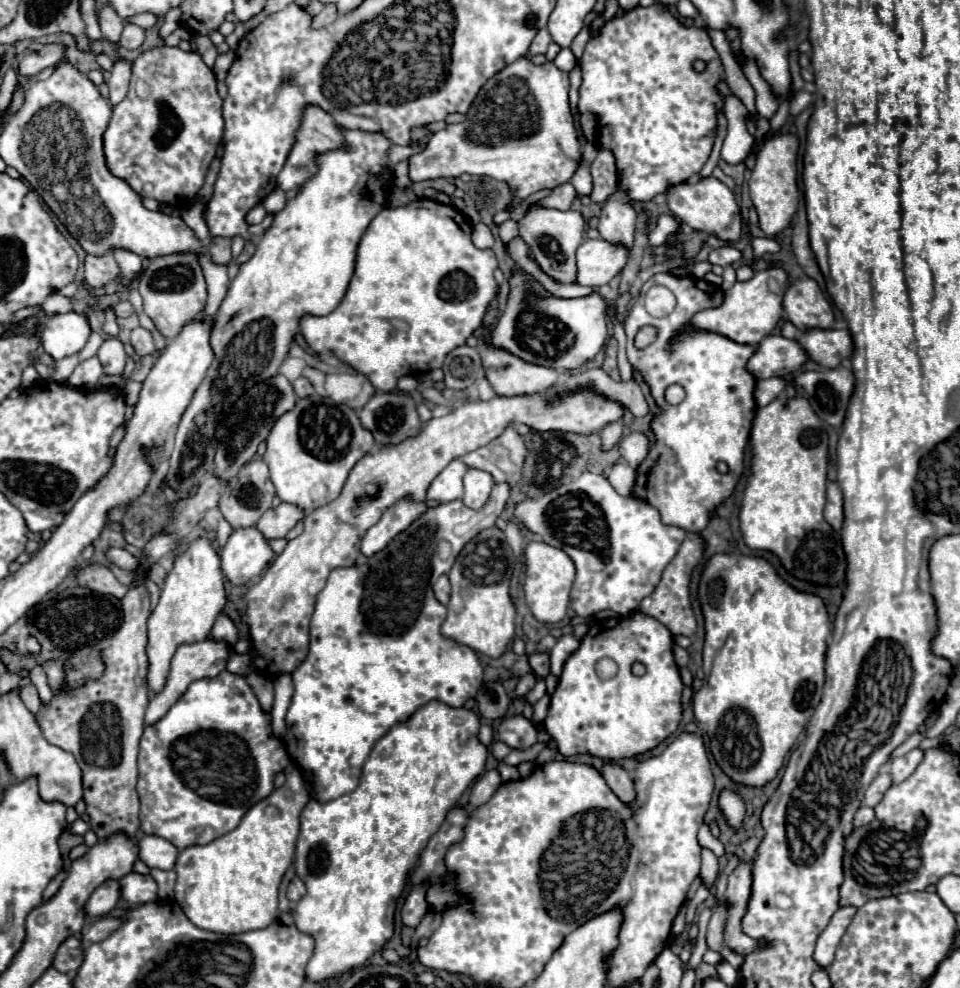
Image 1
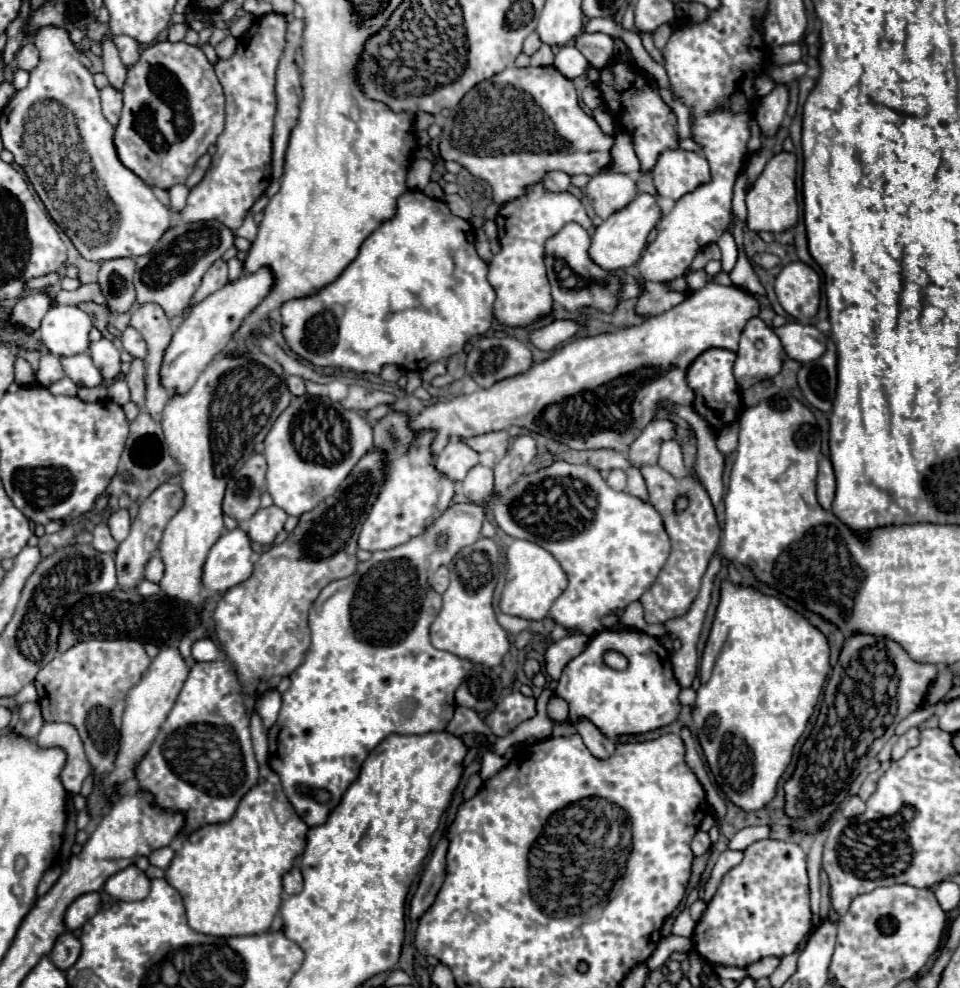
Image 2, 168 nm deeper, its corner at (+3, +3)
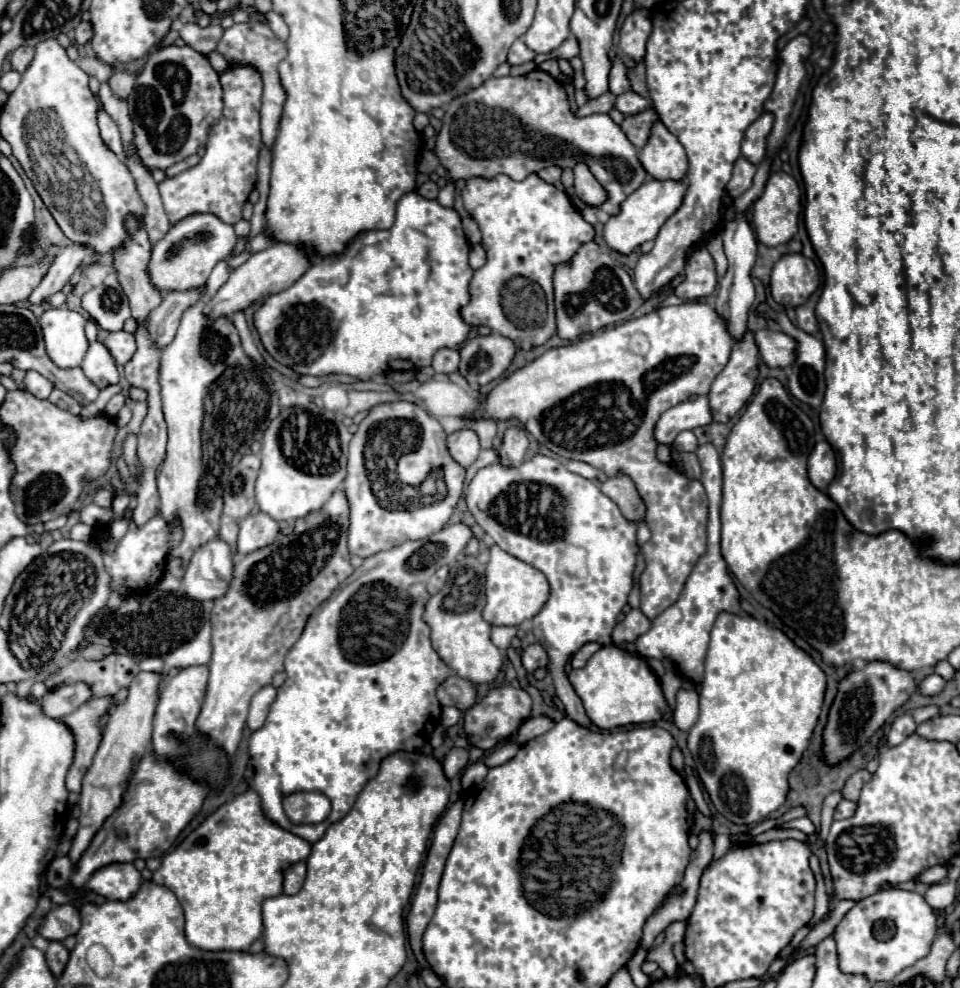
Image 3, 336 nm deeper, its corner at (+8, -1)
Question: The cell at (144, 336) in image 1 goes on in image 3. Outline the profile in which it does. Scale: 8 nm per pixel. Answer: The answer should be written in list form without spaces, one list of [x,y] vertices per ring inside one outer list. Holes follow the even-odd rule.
[[[127,331],[107,333],[107,337],[105,337],[103,343],[109,349],[109,353],[111,353],[111,357],[115,359],[117,365],[125,365],[135,355],[135,349],[137,349],[135,335],[127,333]]]

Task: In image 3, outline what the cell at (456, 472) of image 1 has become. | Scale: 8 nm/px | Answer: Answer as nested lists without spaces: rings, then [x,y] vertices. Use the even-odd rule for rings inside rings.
[[[459,429],[459,431],[453,431],[449,435],[449,451],[451,451],[451,457],[461,463],[463,467],[469,467],[477,455],[479,455],[479,437],[475,431],[471,429]]]

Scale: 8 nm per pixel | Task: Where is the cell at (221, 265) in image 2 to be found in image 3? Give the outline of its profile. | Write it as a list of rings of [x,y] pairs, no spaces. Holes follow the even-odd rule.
[[[203,289],[167,293],[161,305],[151,311],[151,317],[147,317],[147,333],[159,349],[167,347],[173,341],[181,321],[181,313],[199,299],[201,291]]]

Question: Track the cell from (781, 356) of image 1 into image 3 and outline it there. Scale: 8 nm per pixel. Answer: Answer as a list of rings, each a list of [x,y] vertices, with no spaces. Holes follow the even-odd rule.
[[[745,335],[739,343],[735,343],[733,351],[731,351],[731,359],[729,363],[723,367],[723,371],[719,373],[719,377],[715,377],[707,399],[709,399],[709,407],[711,407],[711,415],[713,421],[717,423],[727,423],[731,417],[735,417],[739,413],[739,409],[747,403],[747,399],[753,395],[755,391],[755,381],[757,381],[757,363],[759,363],[759,351],[757,345],[753,341],[753,335]]]

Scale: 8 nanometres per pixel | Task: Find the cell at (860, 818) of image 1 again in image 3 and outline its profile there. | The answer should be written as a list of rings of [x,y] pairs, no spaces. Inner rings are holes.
[[[841,799],[839,805],[837,805],[837,809],[835,809],[835,813],[833,813],[833,819],[835,819],[835,821],[837,821],[837,819],[847,819],[847,817],[851,817],[851,815],[855,813],[855,809],[857,809],[857,803],[855,803],[855,801]]]

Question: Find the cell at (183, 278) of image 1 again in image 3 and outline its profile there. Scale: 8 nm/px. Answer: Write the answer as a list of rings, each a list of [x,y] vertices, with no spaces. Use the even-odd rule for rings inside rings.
[[[195,213],[191,217],[185,217],[183,221],[175,223],[169,233],[153,247],[153,255],[149,261],[149,273],[151,281],[159,289],[171,289],[171,291],[189,291],[201,287],[211,269],[221,261],[227,259],[237,243],[237,235],[233,231],[233,225],[223,223],[213,213]]]

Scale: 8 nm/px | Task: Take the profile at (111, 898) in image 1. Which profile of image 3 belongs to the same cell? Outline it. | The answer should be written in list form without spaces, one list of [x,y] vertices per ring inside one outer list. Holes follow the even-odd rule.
[[[73,905],[53,907],[37,927],[37,933],[47,941],[63,941],[69,935],[75,935],[81,927],[81,917]]]

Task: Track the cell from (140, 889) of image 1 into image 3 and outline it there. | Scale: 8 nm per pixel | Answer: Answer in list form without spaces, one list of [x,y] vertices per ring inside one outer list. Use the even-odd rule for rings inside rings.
[[[111,863],[97,869],[87,887],[107,899],[125,901],[129,899],[141,885],[141,873],[135,869],[133,863]]]

